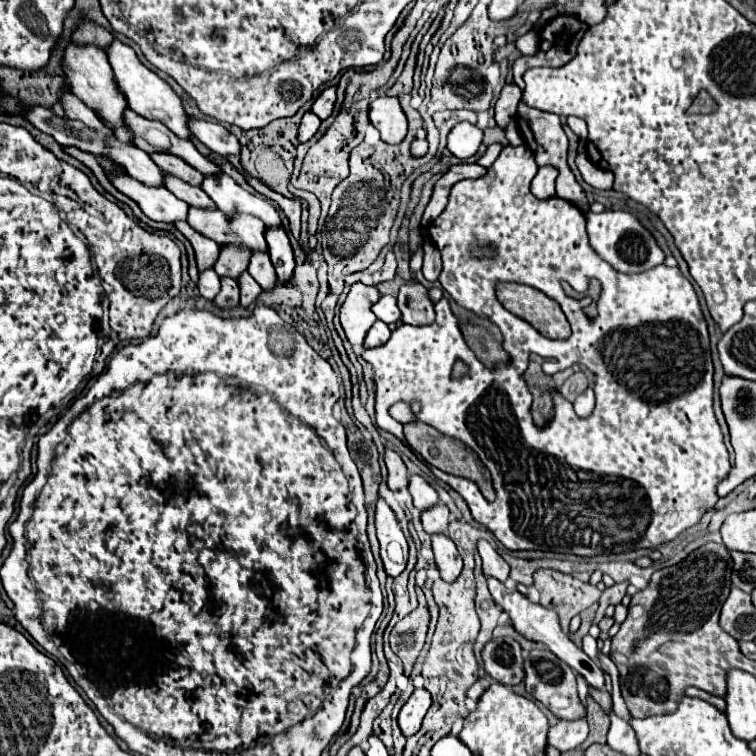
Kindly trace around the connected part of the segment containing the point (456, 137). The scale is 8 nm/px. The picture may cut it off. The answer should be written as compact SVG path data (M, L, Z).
M470 122L456 124L448 134L448 150L460 160L472 158L480 144L482 144L482 130Z

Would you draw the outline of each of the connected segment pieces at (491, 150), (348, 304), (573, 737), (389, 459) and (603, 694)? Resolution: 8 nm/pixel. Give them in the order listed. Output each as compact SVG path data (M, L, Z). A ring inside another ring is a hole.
M492 144L492 146L488 146L488 148L486 148L486 152L478 158L478 162L476 162L476 164L484 166L484 168L490 168L490 166L492 166L492 162L498 158L500 150L502 150L502 146L500 146L500 144Z
M362 282L354 284L340 306L340 324L346 332L348 342L356 348L362 346L364 336L368 328L376 322L376 316L372 316L370 306L380 298L378 290L374 286L366 286Z
M586 718L574 720L574 722L560 720L556 726L550 726L548 744L558 748L560 752L574 750L574 748L578 748L586 740L586 736L588 736L588 722L586 722Z
M386 448L384 462L386 462L386 468L388 468L388 488L390 490L406 488L408 486L408 470L406 470L400 454Z
M590 688L590 696L608 712L610 710L610 706L612 706L612 698L610 698L610 694L606 692L606 690L596 690L596 688Z

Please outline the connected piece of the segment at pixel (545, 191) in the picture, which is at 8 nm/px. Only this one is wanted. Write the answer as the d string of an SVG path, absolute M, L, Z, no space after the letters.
M538 168L538 174L532 180L532 194L536 198L552 198L556 196L554 182L556 182L556 168Z

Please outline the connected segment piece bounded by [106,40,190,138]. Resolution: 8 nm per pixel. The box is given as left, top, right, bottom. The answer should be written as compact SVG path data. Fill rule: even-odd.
M112 40L112 44L106 48L106 56L108 56L108 64L114 72L114 82L120 90L120 94L126 98L126 104L128 104L130 110L134 110L136 114L140 114L148 120L162 122L164 126L168 126L180 138L190 138L190 132L188 132L188 126L186 126L188 116L182 108L180 98L174 94L174 90L158 74L154 74L142 62L138 62L136 52L130 46L122 44L120 40Z

